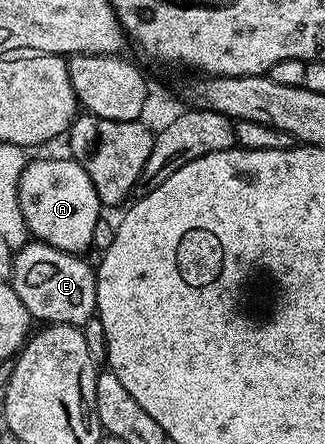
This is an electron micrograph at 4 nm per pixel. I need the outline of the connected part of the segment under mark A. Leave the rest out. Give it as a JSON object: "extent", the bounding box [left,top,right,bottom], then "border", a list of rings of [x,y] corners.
{"extent":[18,156,102,254],"border":[[[68,156],[29,161],[20,176],[18,200],[28,233],[35,241],[67,254],[85,253],[84,249],[96,234],[96,221],[100,218],[102,207],[98,192],[94,192],[94,184],[80,162]]]}

